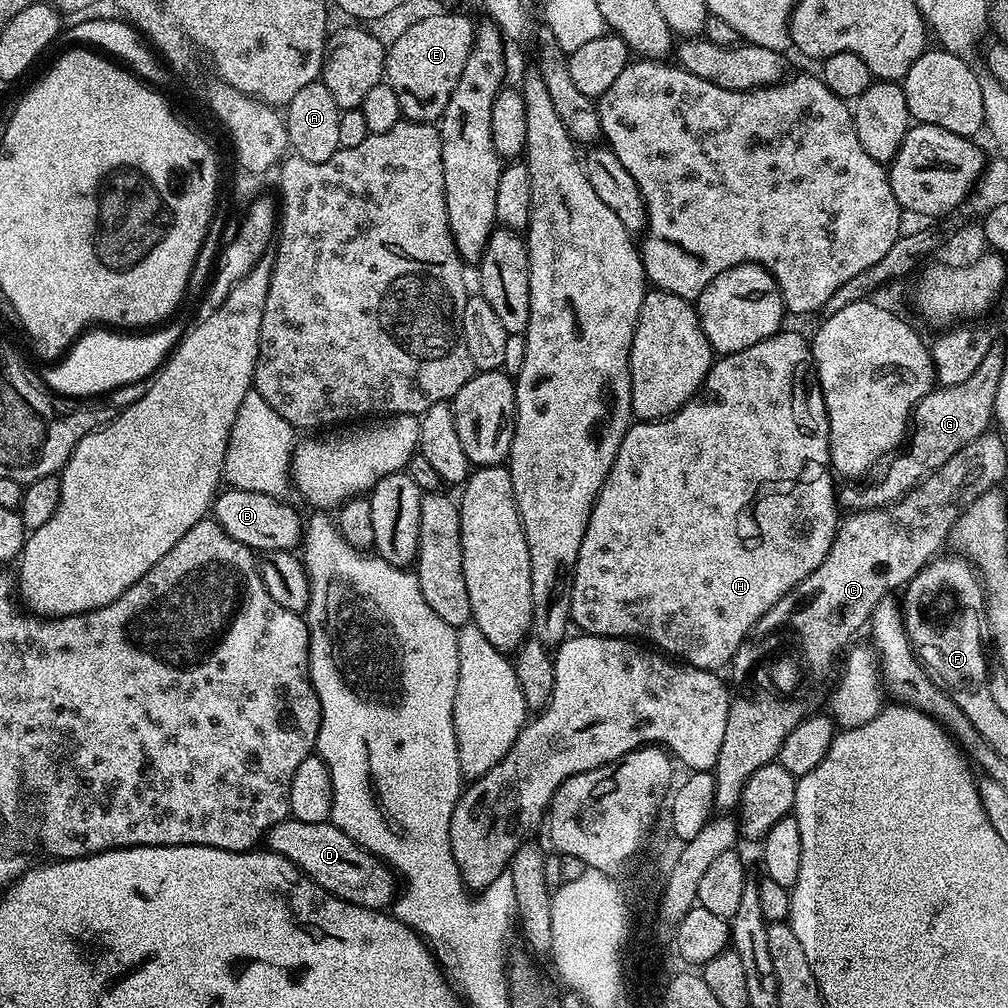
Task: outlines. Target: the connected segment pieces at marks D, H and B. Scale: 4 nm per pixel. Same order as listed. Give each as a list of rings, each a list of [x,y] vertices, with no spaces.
[[[291,818],[278,822],[266,837],[267,851],[286,857],[318,885],[321,892],[329,892],[354,906],[384,910],[398,895],[398,877],[384,861],[358,846],[335,824],[298,822]]]
[[[781,330],[746,350],[721,355],[708,371],[708,378],[700,391],[673,416],[633,423],[622,438],[614,466],[592,508],[570,577],[571,623],[575,627],[577,624],[581,633],[590,636],[639,638],[655,646],[661,653],[671,654],[685,664],[693,664],[695,668],[727,669],[736,656],[738,646],[747,640],[749,630],[764,617],[766,610],[770,610],[770,606],[779,602],[791,588],[798,586],[810,574],[814,574],[818,566],[822,566],[822,558],[826,558],[838,527],[838,488],[832,485],[834,472],[831,463],[828,415],[824,395],[814,379],[812,349],[807,339],[803,340],[796,332]]]
[[[228,486],[217,495],[210,512],[234,542],[242,542],[247,548],[261,553],[290,552],[301,547],[306,520],[284,503],[288,502],[270,494]]]

